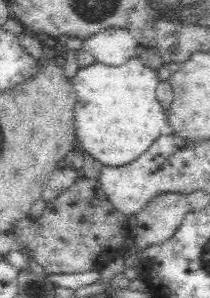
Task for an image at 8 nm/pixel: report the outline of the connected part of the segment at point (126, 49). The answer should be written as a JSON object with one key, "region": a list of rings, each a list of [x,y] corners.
{"region":[[[108,27],[90,35],[83,41],[82,48],[88,51],[96,62],[119,66],[136,57],[139,42],[140,39],[125,28]]]}

